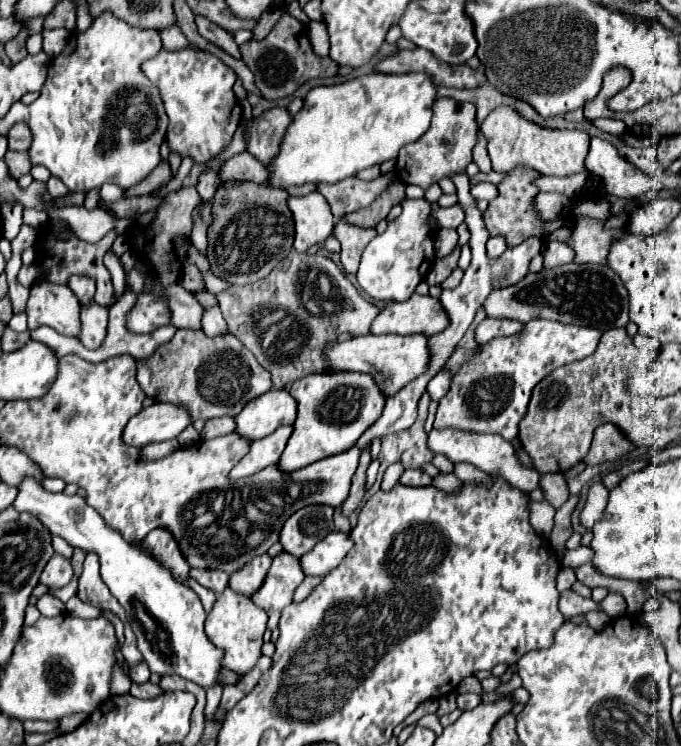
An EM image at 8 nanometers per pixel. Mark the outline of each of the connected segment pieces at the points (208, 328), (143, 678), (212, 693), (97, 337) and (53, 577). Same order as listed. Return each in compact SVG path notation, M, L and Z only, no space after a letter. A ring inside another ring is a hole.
M206 307L204 309L204 319L200 321L202 323L202 331L206 335L220 335L220 333L228 333L228 327L226 327L226 321L220 313L218 307Z
M144 661L136 663L134 667L130 667L130 669L128 669L128 677L130 677L130 681L132 681L132 683L138 683L138 685L146 683L146 681L148 681L148 677L150 677L148 665L146 665Z
M212 685L212 687L206 691L206 699L208 699L206 715L212 715L212 717L214 717L216 705L220 705L220 695L222 695L222 687L220 687L220 685Z
M90 301L80 309L80 335L78 341L88 349L98 349L106 337L108 309Z
M54 555L46 569L42 571L42 577L40 577L40 583L46 585L48 589L60 589L64 585L68 585L72 579L72 565L68 559L60 557L60 555Z

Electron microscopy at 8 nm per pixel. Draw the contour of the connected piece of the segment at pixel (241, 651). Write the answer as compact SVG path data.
M226 589L216 597L216 603L206 617L206 635L218 649L224 651L224 669L232 669L234 673L244 675L256 665L256 661L262 655L260 649L262 635L266 631L266 621L268 615L260 607L256 607L248 597L234 593L232 589Z

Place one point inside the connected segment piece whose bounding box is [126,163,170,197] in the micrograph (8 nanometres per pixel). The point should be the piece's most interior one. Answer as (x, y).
(160, 175)

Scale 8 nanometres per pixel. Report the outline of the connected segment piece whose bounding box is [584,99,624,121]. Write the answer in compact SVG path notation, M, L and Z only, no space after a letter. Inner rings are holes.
M594 99L592 103L586 103L586 105L584 105L584 117L586 117L588 121L600 119L600 117L608 117L608 119L620 119L620 121L624 121L624 115L622 115L622 113L608 111L604 99Z

